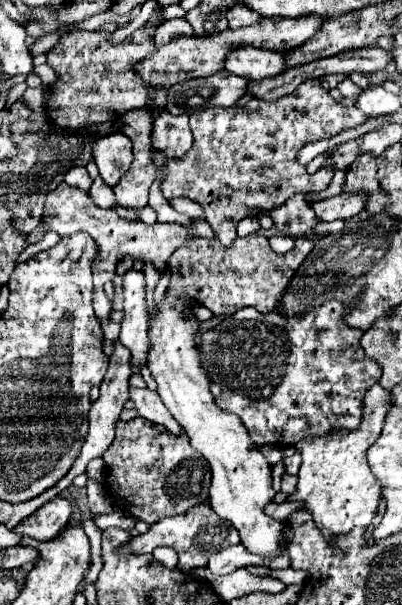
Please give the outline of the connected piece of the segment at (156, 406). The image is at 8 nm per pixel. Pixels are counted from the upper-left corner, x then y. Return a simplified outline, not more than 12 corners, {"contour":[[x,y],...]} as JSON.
{"contour":[[130,388],[140,416],[162,424],[170,434],[184,428],[166,410],[162,398],[150,390]]}

